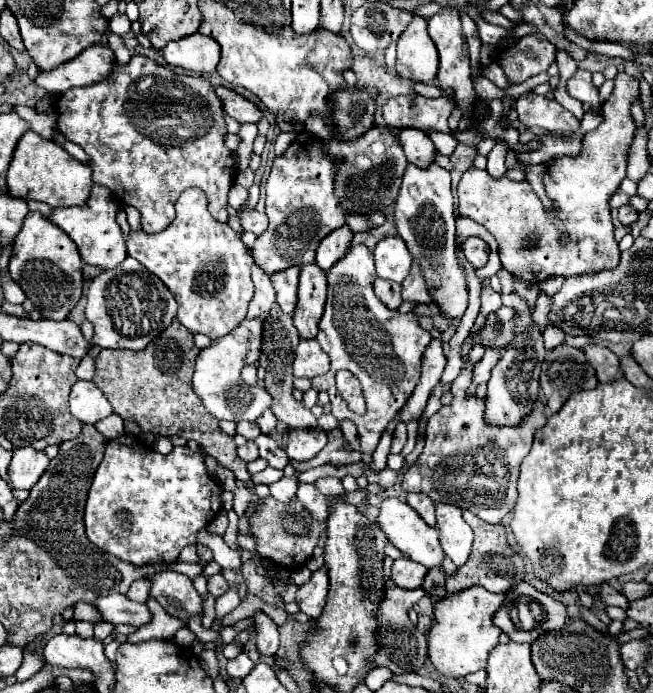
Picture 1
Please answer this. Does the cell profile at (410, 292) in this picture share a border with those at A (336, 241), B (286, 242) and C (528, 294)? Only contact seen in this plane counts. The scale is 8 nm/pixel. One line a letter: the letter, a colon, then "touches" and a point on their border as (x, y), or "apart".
A: apart
B: apart
C: apart

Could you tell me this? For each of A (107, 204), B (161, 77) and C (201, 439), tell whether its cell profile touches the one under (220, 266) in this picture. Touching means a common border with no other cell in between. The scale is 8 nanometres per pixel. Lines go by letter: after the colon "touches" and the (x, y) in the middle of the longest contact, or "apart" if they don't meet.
A: touches (126, 246)
B: touches (174, 210)
C: touches (184, 326)

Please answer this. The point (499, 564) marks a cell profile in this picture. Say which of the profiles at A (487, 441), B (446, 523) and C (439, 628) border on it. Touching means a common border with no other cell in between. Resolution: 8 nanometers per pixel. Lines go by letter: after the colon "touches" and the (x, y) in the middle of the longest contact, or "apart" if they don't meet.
A: touches (481, 518)
B: touches (472, 538)
C: touches (478, 586)

